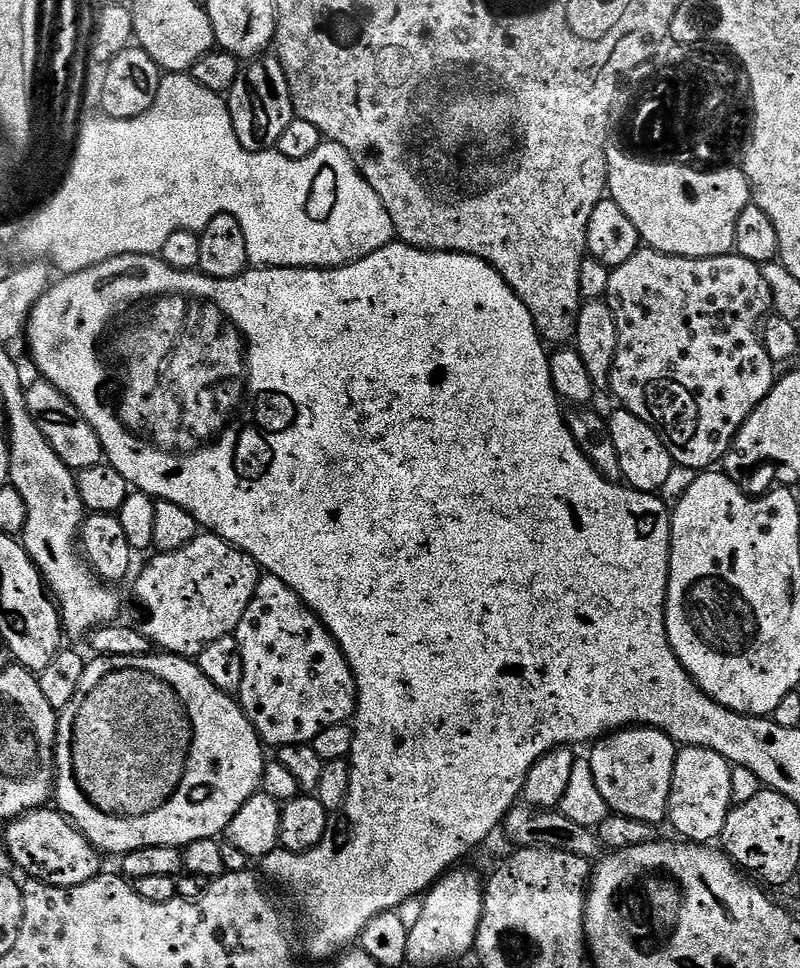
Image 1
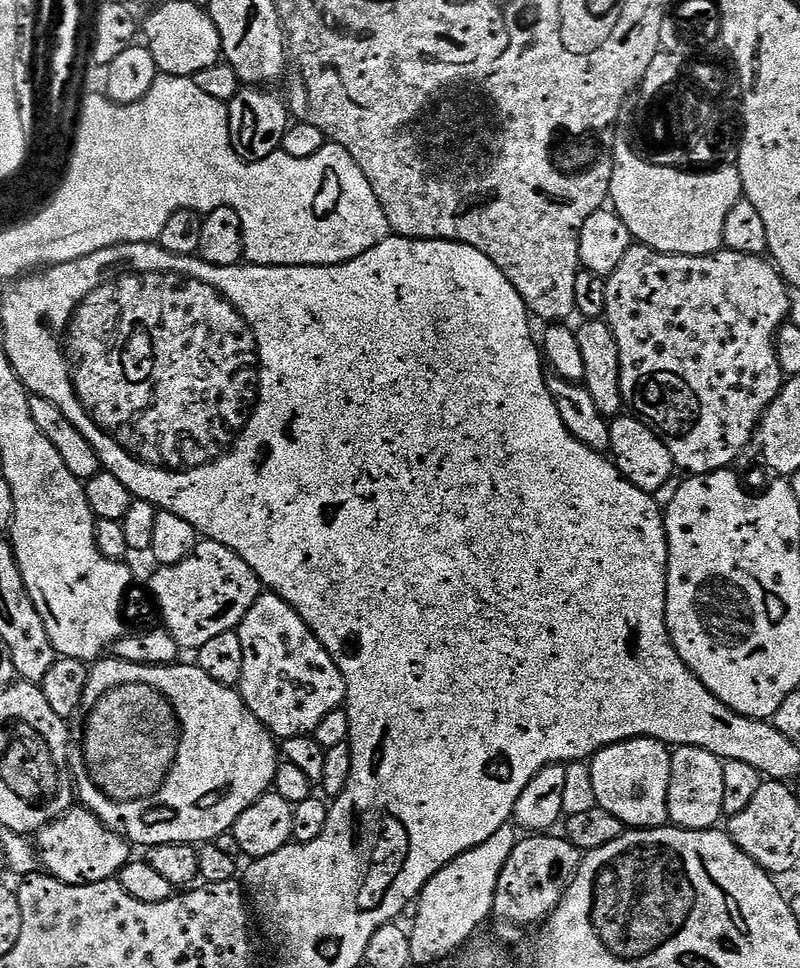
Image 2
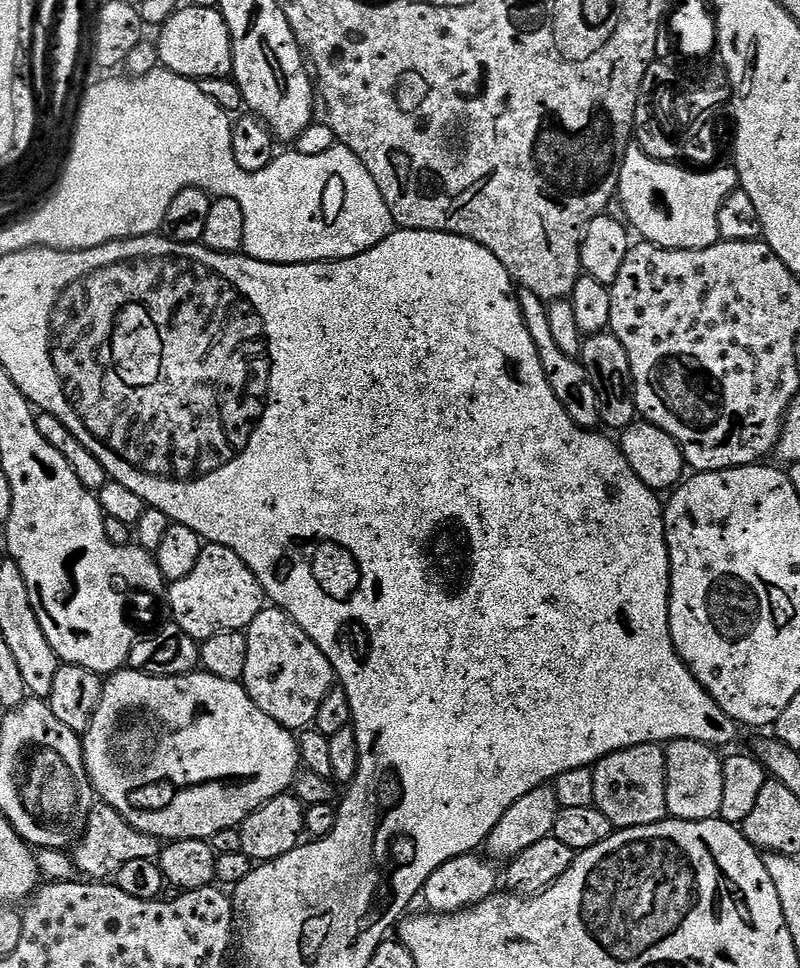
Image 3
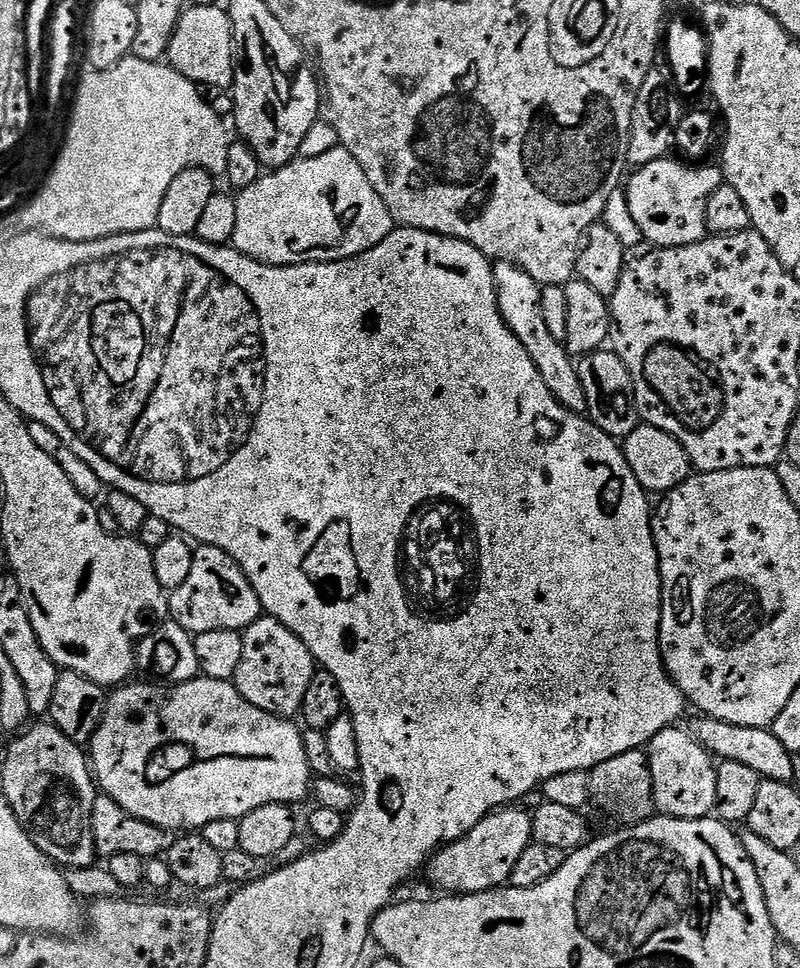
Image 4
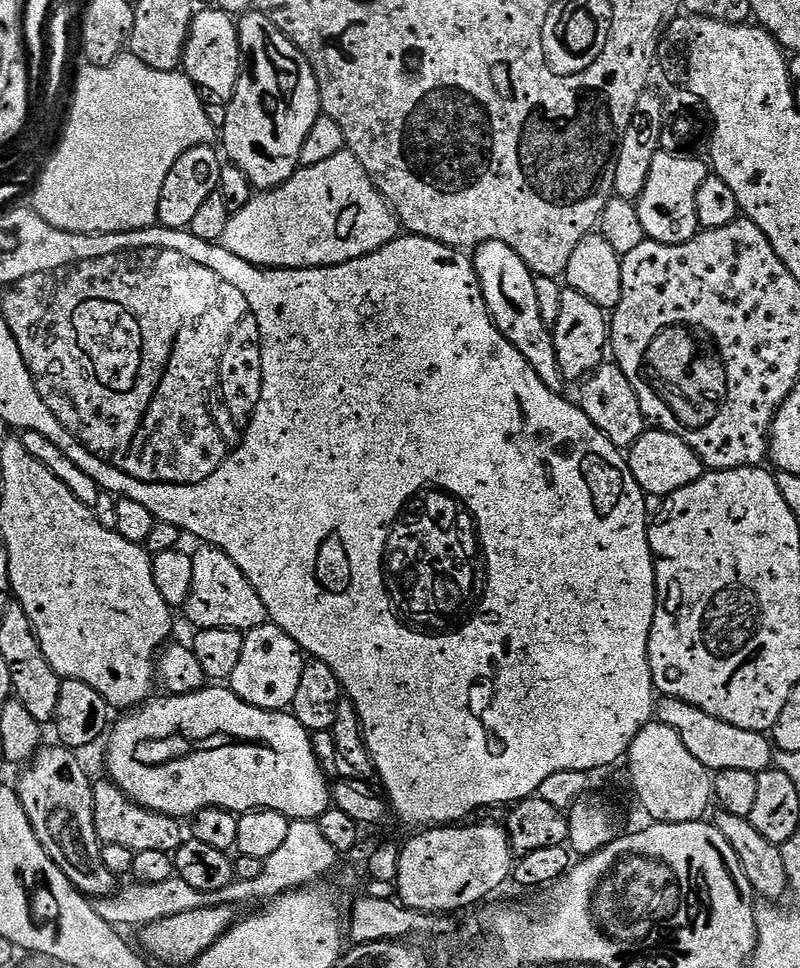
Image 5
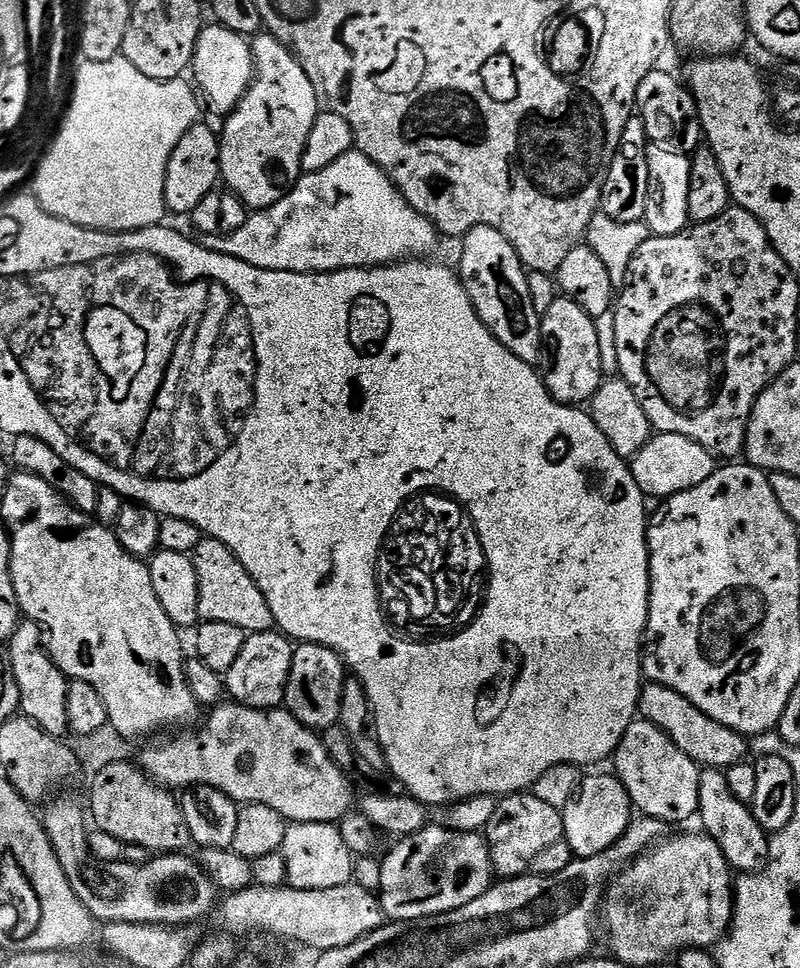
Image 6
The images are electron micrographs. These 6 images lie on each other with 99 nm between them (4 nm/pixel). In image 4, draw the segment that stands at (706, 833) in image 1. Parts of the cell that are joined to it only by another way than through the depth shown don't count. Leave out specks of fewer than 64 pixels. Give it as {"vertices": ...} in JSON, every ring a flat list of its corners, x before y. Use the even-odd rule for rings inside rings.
{"vertices":[[673,726,654,734,646,746,653,780,653,802,655,811,662,816,673,816,679,820,703,820,716,811,718,778,716,764,707,748,696,740,691,731]]}

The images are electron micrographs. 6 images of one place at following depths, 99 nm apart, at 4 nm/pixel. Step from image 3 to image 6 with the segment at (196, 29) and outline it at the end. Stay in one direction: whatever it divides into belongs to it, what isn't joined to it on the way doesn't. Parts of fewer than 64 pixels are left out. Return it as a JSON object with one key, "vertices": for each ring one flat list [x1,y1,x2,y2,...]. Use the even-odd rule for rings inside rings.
{"vertices":[[215,22,209,23,200,29,200,37,192,55,190,72,191,75,196,75,194,84,202,93,203,99,205,101,208,99,212,103,211,111,221,114,230,113,236,109,238,102,252,84,254,75,252,45,234,30,224,28]]}

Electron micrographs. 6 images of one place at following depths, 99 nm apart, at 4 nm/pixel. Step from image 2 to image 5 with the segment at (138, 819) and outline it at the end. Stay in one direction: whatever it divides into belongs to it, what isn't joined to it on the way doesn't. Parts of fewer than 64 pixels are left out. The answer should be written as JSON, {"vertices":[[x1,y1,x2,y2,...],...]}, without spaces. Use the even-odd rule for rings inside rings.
{"vertices":[[206,686,194,694,182,694,181,696,171,694,160,694,160,697,158,696,149,698,143,704,125,711,121,715,124,717,117,724,115,721,114,727,107,737,107,740,109,739,107,775,137,804,148,808,152,812,161,812,167,816,177,818,191,818,207,808,225,808,227,812,237,814,254,812,258,808,265,808,288,817,289,821,319,821,324,811,333,807,330,780,329,777,325,776,324,769,320,767,318,758,314,754,311,735,308,729,302,726,302,722,298,722,298,718,292,715,291,711,271,712,270,710,262,710,258,706,250,706,246,702,242,702,242,698,234,695,231,687,228,686]]}

